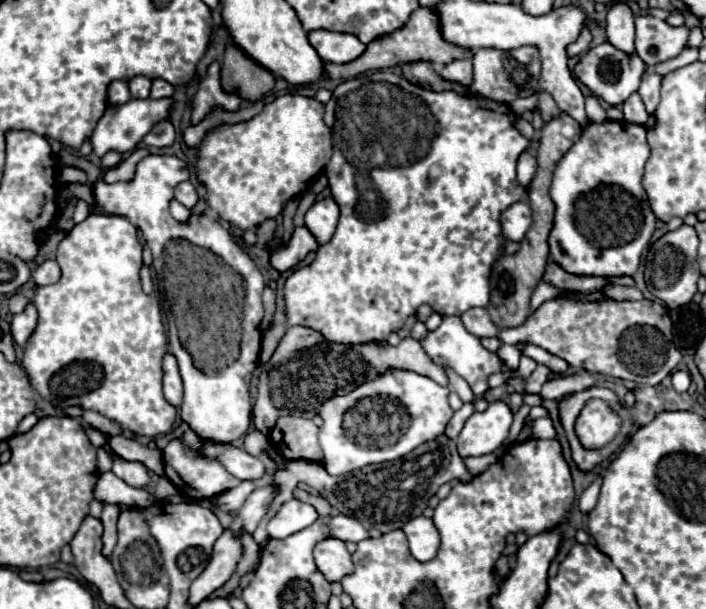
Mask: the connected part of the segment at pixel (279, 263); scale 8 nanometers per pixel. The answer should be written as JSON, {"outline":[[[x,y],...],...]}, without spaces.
{"outline":[[[294,228],[292,238],[286,244],[278,244],[270,250],[270,264],[278,272],[286,272],[300,260],[304,260],[312,250],[318,250],[318,242],[314,242],[314,236],[306,228]]]}

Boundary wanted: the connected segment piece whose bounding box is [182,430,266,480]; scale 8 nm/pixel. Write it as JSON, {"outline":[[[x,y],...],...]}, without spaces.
{"outline":[[[188,430],[182,438],[192,450],[204,452],[206,456],[212,456],[212,458],[218,458],[226,466],[226,470],[232,472],[240,480],[258,480],[266,474],[266,468],[260,462],[260,458],[254,458],[248,452],[244,452],[240,448],[234,448],[232,444],[226,446],[226,444],[202,442],[192,430]]]}

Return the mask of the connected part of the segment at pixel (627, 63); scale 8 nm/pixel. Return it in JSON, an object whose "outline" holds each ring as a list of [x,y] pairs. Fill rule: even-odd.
{"outline":[[[610,42],[590,48],[584,56],[580,56],[580,60],[572,70],[574,78],[582,82],[592,92],[592,96],[598,96],[608,106],[620,106],[632,92],[636,92],[640,86],[642,72],[644,72],[644,62],[638,58],[638,54],[632,56],[622,54],[618,48],[610,46]]]}

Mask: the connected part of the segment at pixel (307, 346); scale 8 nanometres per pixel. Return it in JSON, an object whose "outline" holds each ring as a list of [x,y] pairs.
{"outline":[[[290,326],[280,340],[272,360],[272,370],[268,370],[270,382],[260,382],[258,396],[252,408],[252,424],[262,434],[268,434],[274,428],[274,422],[282,414],[294,414],[302,418],[314,418],[320,406],[332,396],[344,396],[356,386],[372,380],[370,376],[380,376],[386,370],[410,370],[420,376],[428,376],[440,386],[448,386],[448,376],[442,366],[436,366],[430,356],[424,352],[418,340],[404,338],[398,346],[390,344],[366,344],[366,346],[342,346],[330,344],[322,334],[304,328]]]}

